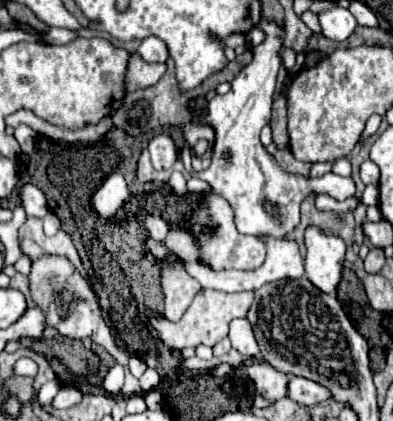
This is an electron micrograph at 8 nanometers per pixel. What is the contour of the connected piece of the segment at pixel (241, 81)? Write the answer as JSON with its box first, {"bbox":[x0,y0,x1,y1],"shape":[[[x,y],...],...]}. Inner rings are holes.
{"bbox":[189,19,355,239],"shape":[[[261,19],[259,29],[265,31],[265,43],[255,47],[253,61],[231,81],[231,89],[225,95],[215,95],[203,117],[203,123],[215,129],[215,143],[211,165],[205,171],[189,171],[193,177],[203,179],[213,193],[227,199],[235,213],[235,225],[245,235],[269,235],[275,239],[287,237],[299,223],[299,205],[311,193],[325,193],[337,201],[355,195],[355,183],[351,177],[327,173],[319,179],[287,173],[279,167],[273,155],[265,151],[259,141],[259,131],[271,119],[271,103],[275,93],[275,79],[281,67],[279,47],[283,45],[285,31],[275,23]]]}

